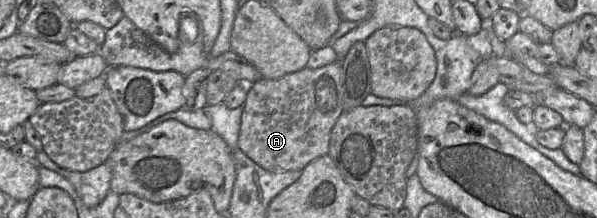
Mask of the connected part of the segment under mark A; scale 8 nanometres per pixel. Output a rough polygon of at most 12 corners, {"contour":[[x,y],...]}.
{"contour":[[342,61],[249,85],[239,148],[266,170],[328,155]]}

